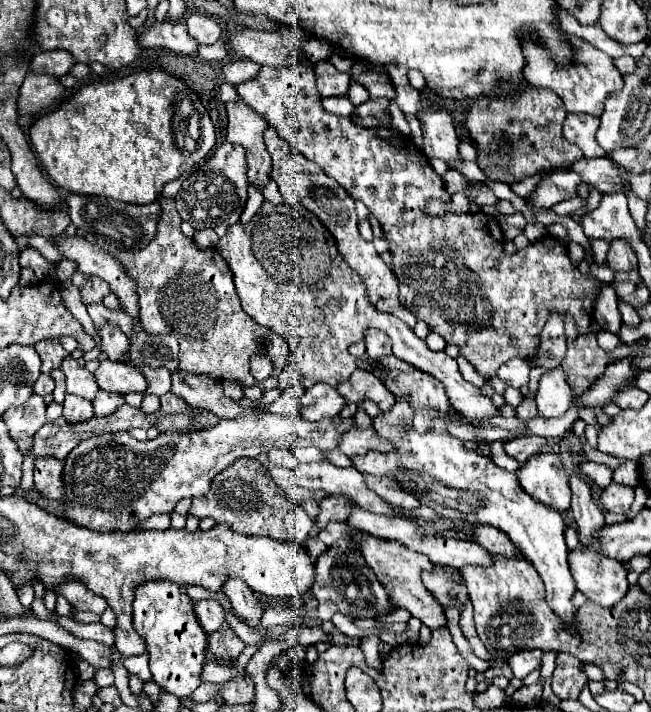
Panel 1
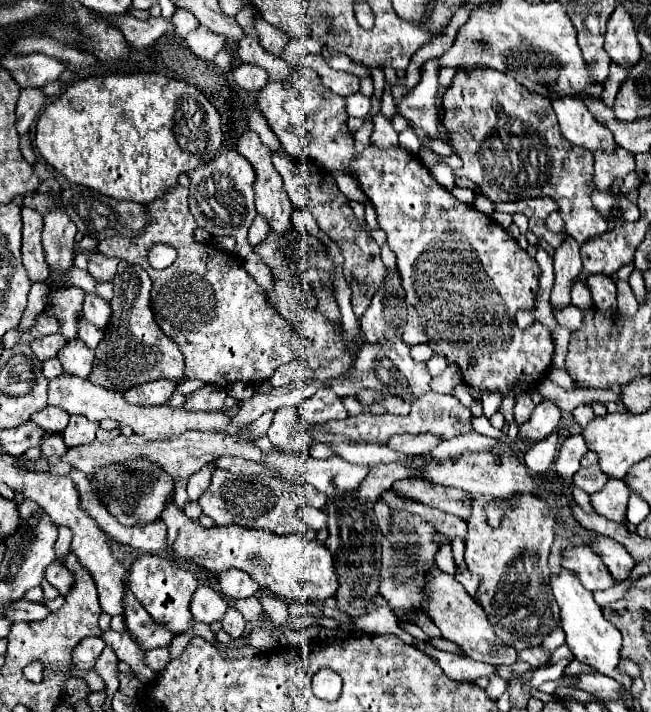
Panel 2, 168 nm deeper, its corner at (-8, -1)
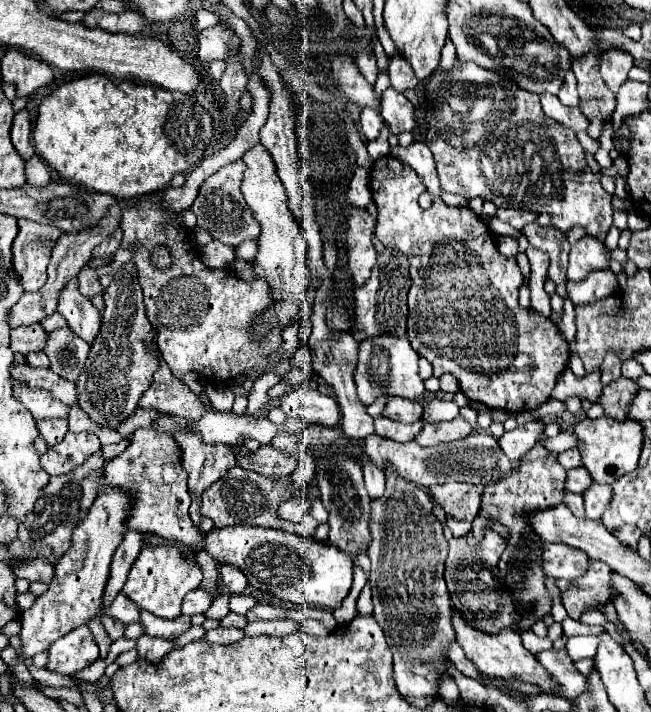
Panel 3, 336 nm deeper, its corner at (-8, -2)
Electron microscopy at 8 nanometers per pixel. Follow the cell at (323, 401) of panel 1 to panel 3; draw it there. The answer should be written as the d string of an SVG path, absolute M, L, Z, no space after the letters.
M300 386L290 394L280 398L280 408L288 418L306 418L310 422L320 422L324 426L340 424L340 406L334 398L322 394L320 390Z

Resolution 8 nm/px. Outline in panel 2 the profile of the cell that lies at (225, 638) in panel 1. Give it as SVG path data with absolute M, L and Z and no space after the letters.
M228 609L224 619L222 619L222 629L230 635L230 637L242 637L244 635L244 617L236 611L236 609Z

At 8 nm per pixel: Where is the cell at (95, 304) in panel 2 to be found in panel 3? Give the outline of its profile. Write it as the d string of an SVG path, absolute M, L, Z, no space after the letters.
M84 266L80 270L80 276L78 276L78 288L82 292L82 296L86 298L92 298L92 296L98 296L102 294L102 286L100 286L100 280L96 276L96 272L88 266Z

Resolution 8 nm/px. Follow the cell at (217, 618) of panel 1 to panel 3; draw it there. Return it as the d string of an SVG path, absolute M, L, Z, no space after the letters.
M196 588L188 592L188 596L184 596L182 614L188 614L188 616L204 614L210 608L210 604L212 604L212 596L204 588Z

